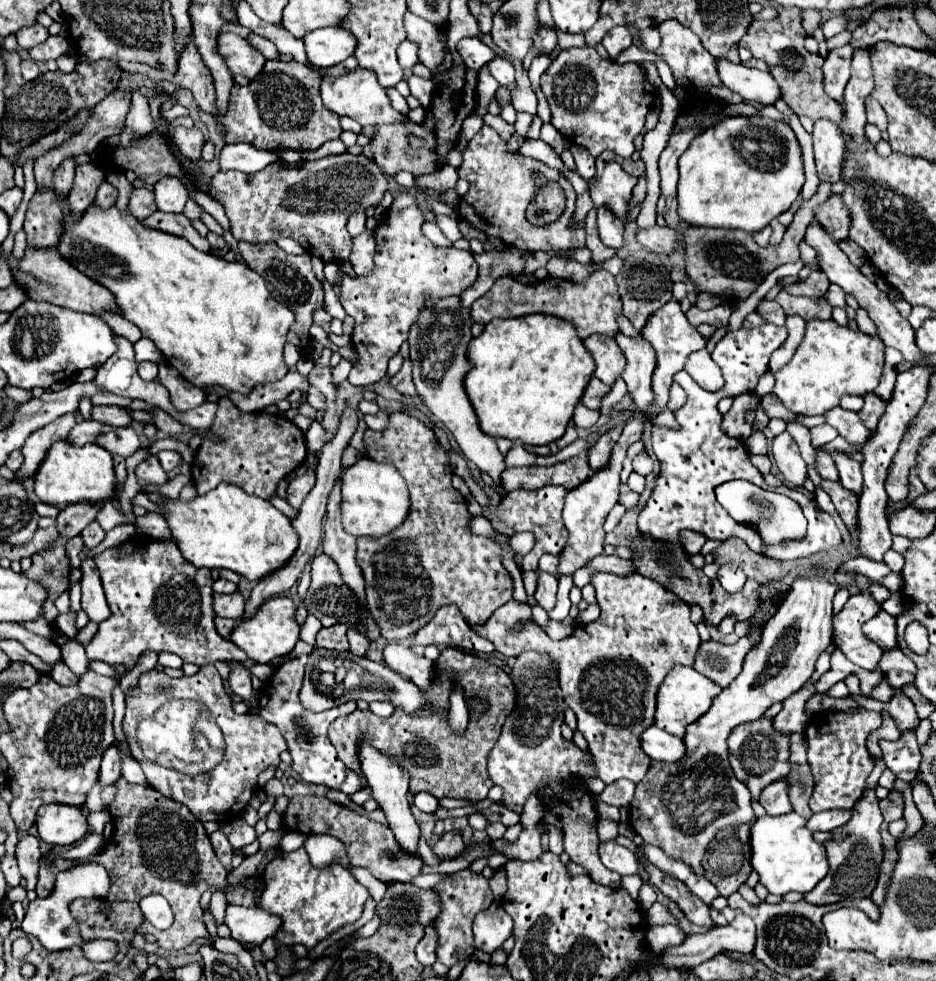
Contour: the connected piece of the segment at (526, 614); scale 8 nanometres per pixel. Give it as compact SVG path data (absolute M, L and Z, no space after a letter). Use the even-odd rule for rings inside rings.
M597 571L591 577L591 585L597 591L597 603L601 607L599 619L587 625L577 625L575 631L561 641L553 641L539 625L535 625L531 605L519 601L505 603L489 617L489 621L485 621L485 625L471 625L471 629L477 635L489 639L495 645L495 651L503 653L505 657L519 657L525 651L547 653L553 671L557 673L563 699L575 711L577 729L589 743L589 753L593 757L597 777L605 785L617 779L629 779L633 783L639 783L645 777L651 763L651 759L639 747L639 737L647 727L653 725L657 687L671 667L693 665L693 657L697 653L697 645L701 643L701 639L697 627L689 619L689 605L681 601L675 593L667 591L659 583L639 573L619 577L613 573ZM519 623L523 623L521 629L517 629Z

